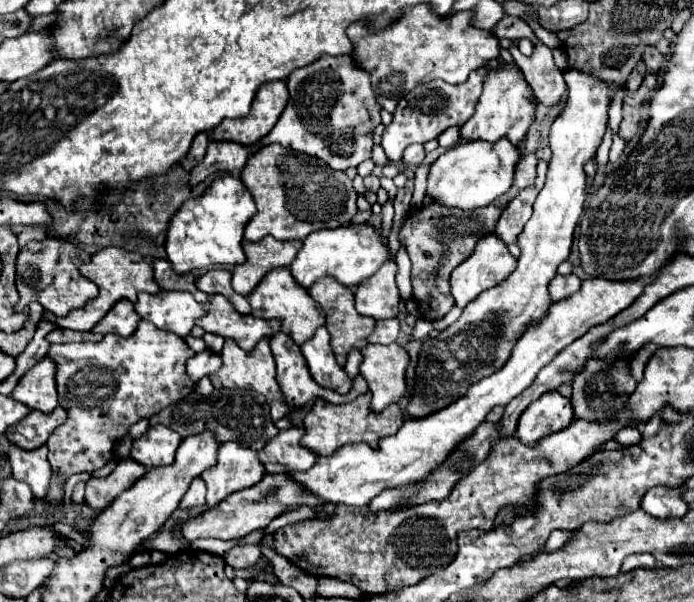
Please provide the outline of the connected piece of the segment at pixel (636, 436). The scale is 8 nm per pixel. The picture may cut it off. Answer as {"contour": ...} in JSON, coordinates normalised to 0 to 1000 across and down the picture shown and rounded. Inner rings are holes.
{"contour":[[[902,709],[885,724],[885,733],[898,739],[915,739],[921,736],[924,729],[925,724],[921,714],[911,709]]]}

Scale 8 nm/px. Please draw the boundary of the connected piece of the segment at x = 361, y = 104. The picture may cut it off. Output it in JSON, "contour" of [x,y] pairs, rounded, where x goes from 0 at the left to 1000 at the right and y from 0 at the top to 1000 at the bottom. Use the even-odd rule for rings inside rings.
{"contour":[[[507,91],[461,95],[455,105],[427,115],[415,128],[418,168],[375,241],[403,238],[470,267],[478,281],[513,277],[533,264],[536,224],[548,201],[548,171],[536,151],[533,121],[510,105]]]}

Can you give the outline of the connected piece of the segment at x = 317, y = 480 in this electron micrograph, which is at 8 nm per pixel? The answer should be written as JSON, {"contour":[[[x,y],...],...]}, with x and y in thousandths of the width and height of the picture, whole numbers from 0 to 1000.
{"contour":[[[951,444],[937,460],[899,463],[899,467],[876,467],[870,460],[841,463],[833,487],[821,490],[813,500],[795,503],[787,527],[761,540],[758,553],[746,563],[735,596],[718,620],[677,640],[669,659],[614,693],[585,696],[571,723],[559,723],[548,733],[545,746],[536,746],[533,739],[524,736],[496,739],[493,746],[487,746],[487,752],[481,752],[481,759],[458,759],[450,779],[435,786],[421,786],[421,792],[427,799],[435,799],[467,836],[478,839],[496,836],[510,842],[530,839],[533,829],[548,822],[553,812],[568,812],[605,799],[625,776],[631,776],[663,733],[669,733],[683,719],[683,713],[697,699],[700,686],[712,673],[726,676],[735,663],[749,656],[769,633],[772,620],[784,606],[790,606],[816,573],[839,560],[850,543],[873,537],[888,520],[911,507],[925,490],[928,477],[937,473],[948,460],[948,453],[954,453],[954,447],[957,444]]]}

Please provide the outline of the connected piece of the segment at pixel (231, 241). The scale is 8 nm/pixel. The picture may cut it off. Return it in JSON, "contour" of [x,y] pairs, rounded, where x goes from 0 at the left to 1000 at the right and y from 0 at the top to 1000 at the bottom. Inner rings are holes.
{"contour":[[[323,291],[305,301],[285,331],[271,331],[242,367],[236,414],[248,447],[254,453],[274,453],[282,447],[352,437],[349,387],[363,354],[369,354],[366,334],[343,294]]]}

